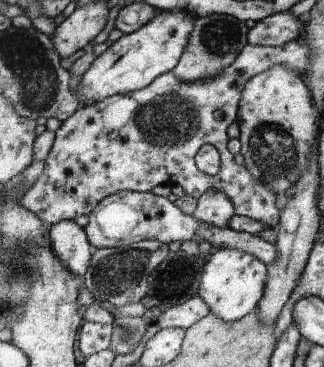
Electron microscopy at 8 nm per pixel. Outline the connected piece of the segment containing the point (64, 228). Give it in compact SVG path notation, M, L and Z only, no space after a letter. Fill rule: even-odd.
M68 219L53 225L48 234L57 259L75 277L84 278L94 254L85 227Z

